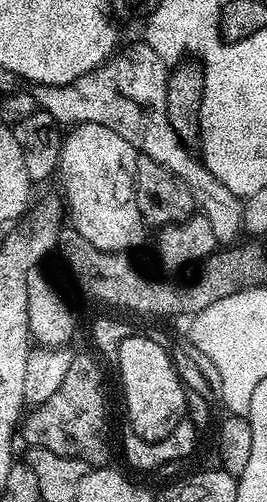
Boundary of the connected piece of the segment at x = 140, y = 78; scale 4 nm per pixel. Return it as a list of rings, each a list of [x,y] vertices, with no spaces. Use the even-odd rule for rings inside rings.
[[[143,42],[132,44],[122,52],[113,55],[111,60],[98,65],[94,70],[82,74],[80,78],[74,78],[74,82],[69,84],[39,85],[34,92],[37,105],[50,113],[61,126],[97,124],[126,138],[126,142],[130,142],[130,146],[134,146],[139,155],[148,156],[158,162],[158,166],[185,180],[193,205],[210,218],[210,227],[214,229],[217,245],[235,245],[236,235],[242,232],[244,218],[241,197],[226,190],[226,186],[222,186],[222,182],[210,174],[203,159],[185,144],[174,126],[170,126],[166,110],[170,66],[162,62],[158,54],[154,54],[150,45]]]

